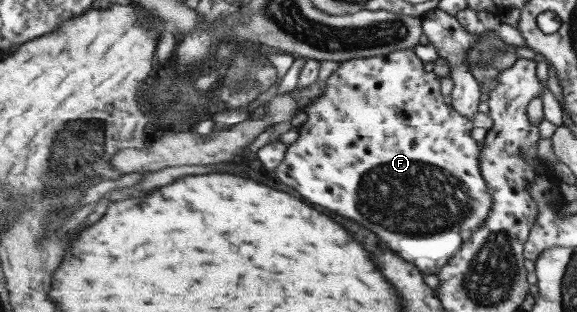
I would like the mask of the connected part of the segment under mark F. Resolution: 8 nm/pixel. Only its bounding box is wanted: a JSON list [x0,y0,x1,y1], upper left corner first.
[274,49,492,275]

